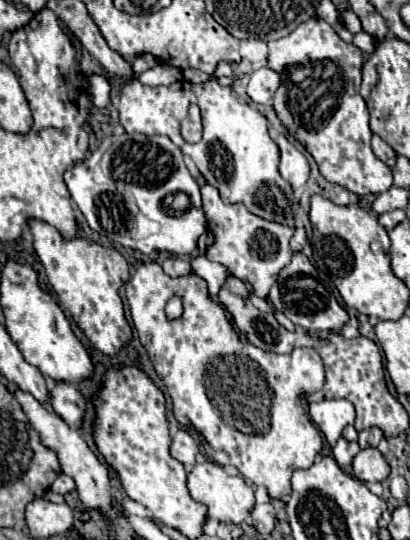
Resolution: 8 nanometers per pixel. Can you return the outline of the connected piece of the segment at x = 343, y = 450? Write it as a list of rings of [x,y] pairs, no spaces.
[[[339,438],[337,444],[333,446],[333,456],[335,456],[337,464],[339,464],[341,468],[345,468],[345,466],[349,466],[351,460],[359,454],[359,450],[361,450],[361,448],[359,448],[357,442],[347,442],[345,438]]]

